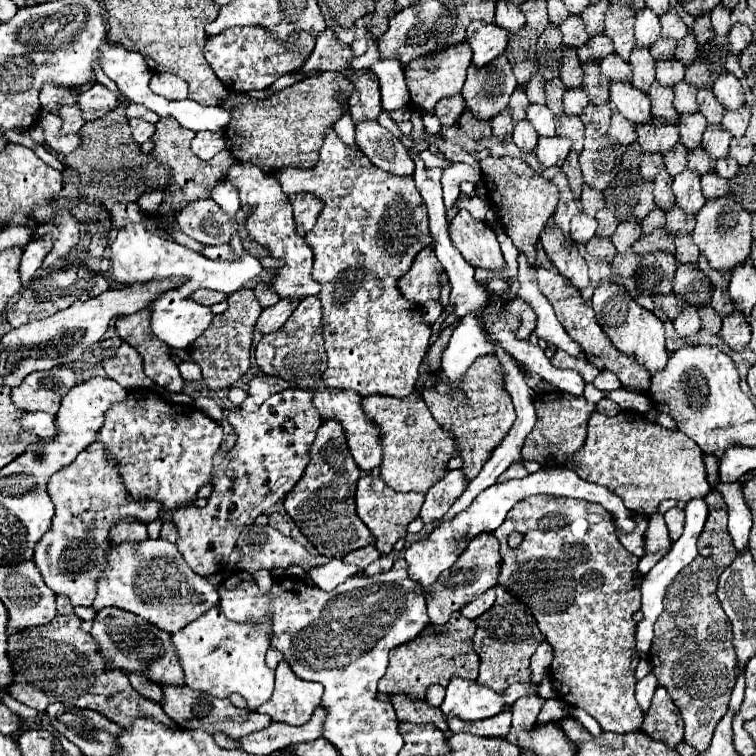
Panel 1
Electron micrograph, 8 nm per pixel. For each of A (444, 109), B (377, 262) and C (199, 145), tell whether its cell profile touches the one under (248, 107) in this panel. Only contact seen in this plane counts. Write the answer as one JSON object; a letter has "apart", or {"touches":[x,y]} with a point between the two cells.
{"A":"apart","B":{"touches":[317,158]},"C":{"touches":[226,139]}}

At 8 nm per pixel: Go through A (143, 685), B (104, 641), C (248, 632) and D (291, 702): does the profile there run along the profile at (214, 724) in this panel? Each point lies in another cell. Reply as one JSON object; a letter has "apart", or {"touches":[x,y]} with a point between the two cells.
{"A":{"touches":[162,695]},"B":{"touches":[173,685]},"C":{"touches":[205,692]},"D":{"touches":[265,714]}}

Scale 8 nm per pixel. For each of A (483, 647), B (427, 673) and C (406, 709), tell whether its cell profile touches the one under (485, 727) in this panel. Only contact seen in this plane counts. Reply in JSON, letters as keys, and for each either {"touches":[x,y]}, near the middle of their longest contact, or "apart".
{"A":"apart","B":"apart","C":{"touches":[448,727]}}

